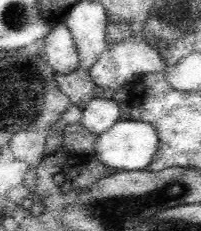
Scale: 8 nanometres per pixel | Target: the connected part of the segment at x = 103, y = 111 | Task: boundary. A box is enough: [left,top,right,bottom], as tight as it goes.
[79,98,121,134]

